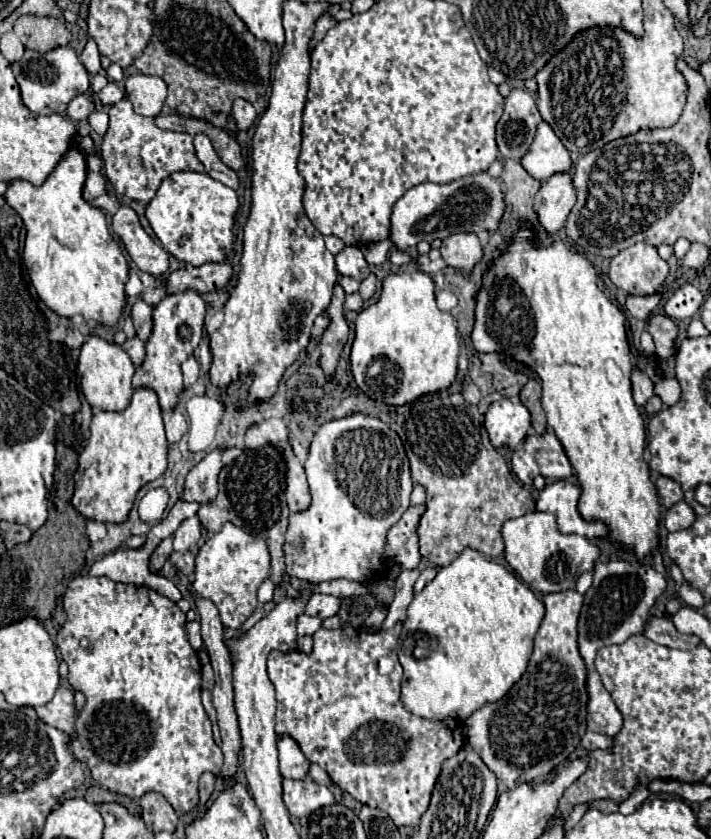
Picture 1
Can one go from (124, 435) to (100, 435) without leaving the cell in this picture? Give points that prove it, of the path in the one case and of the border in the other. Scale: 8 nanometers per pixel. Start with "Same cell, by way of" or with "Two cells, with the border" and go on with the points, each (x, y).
Same cell, by way of (110, 426)

